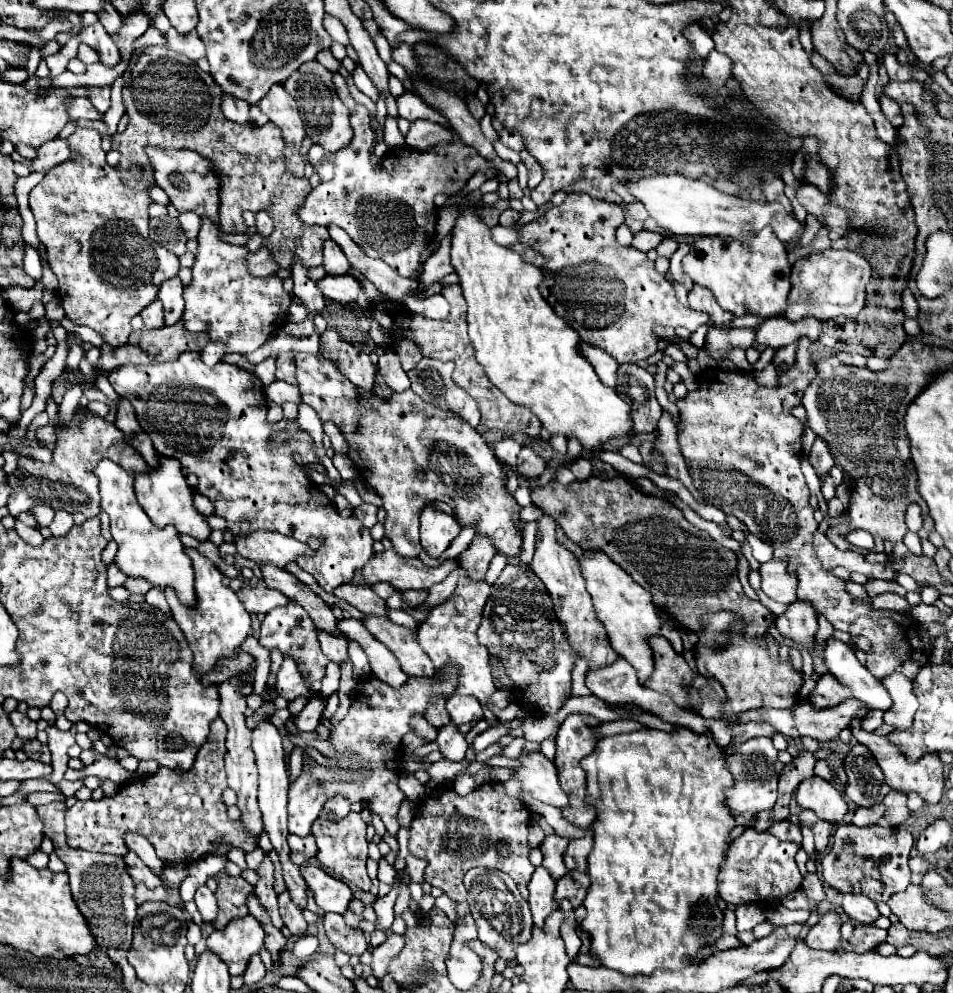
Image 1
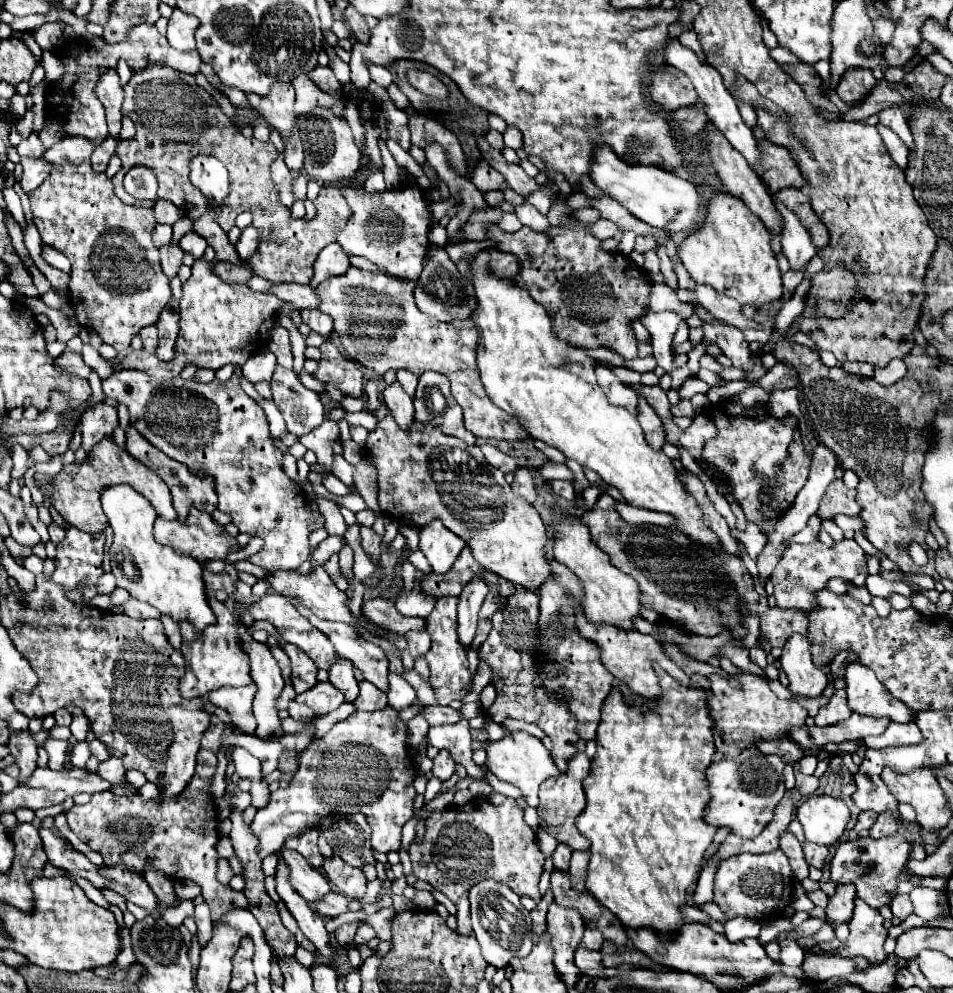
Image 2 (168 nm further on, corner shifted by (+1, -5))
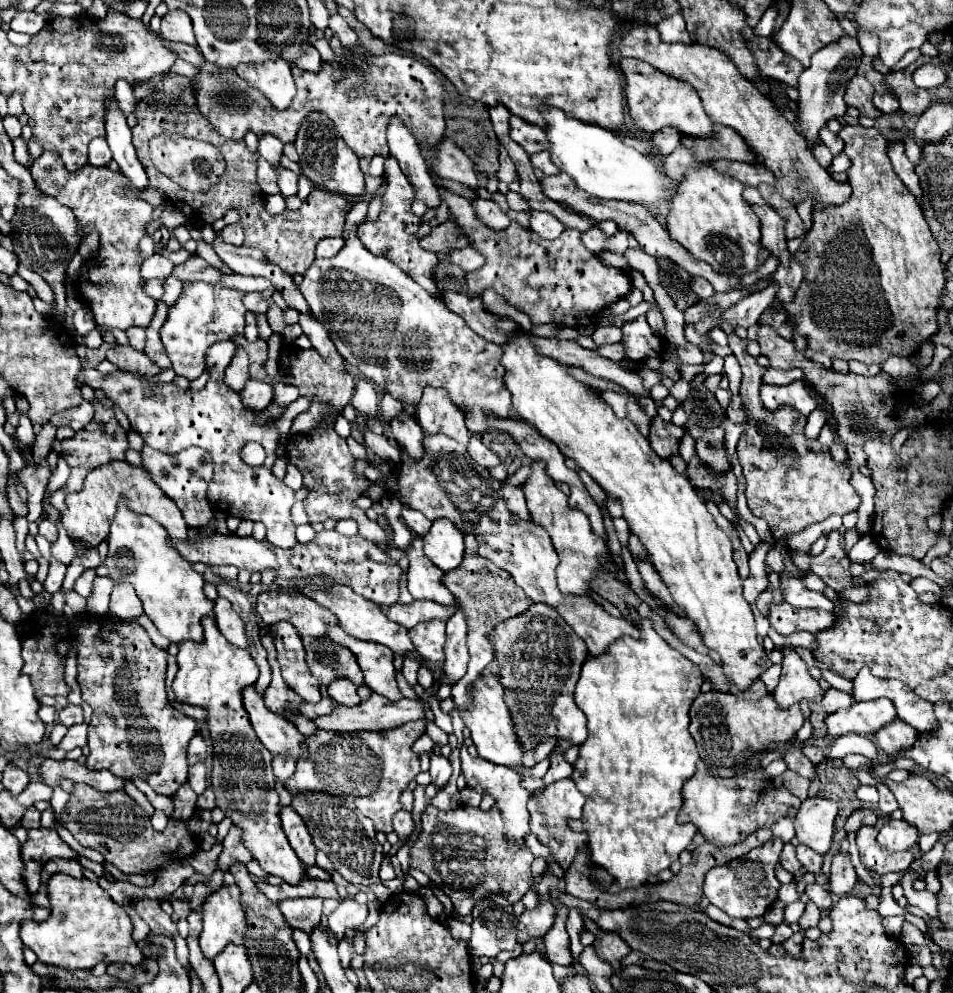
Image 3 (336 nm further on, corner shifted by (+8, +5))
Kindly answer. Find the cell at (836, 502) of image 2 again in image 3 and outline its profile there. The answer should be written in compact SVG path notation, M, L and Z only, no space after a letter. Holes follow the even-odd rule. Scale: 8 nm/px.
M729 335L729 347L733 349L733 355L739 359L741 369L743 369L741 401L743 401L743 407L747 411L747 419L745 419L747 427L745 427L745 431L739 437L737 455L739 455L739 461L743 465L743 475L747 479L747 491L745 491L745 495L747 495L751 513L757 515L757 517L761 517L761 519L765 519L769 523L769 527L771 527L771 533L773 533L775 541L781 541L781 539L785 539L785 535L799 533L807 525L823 521L823 519L827 519L833 513L845 515L849 511L855 511L859 507L861 499L859 499L857 491L849 483L849 477L851 477L849 469L845 465L837 465L831 459L829 447L821 445L817 439L807 439L805 437L803 429L805 429L807 417L799 415L795 411L795 407L781 405L781 407L777 407L771 413L769 413L769 409L763 407L761 397L759 397L759 389L763 385L761 383L763 373L753 373L753 365L757 365L757 361L755 361L755 357L747 355L747 341L739 339L737 335Z

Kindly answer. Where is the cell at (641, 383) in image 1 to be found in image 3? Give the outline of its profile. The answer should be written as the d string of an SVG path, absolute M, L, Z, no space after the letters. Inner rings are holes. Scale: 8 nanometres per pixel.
M655 417L651 423L651 433L649 433L649 443L653 451L659 457L671 459L673 455L679 453L679 443L685 435L685 429L675 425L675 423L665 423L661 417Z

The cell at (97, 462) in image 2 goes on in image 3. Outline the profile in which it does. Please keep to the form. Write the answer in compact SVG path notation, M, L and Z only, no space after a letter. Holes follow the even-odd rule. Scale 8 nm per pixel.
M111 461L107 465L93 469L85 479L83 491L67 497L67 511L61 517L63 517L63 527L67 529L69 537L73 541L79 541L85 547L97 547L101 541L107 541L109 523L115 517L117 501L121 497L125 497L129 501L129 509L133 509L135 513L145 513L145 515L153 517L155 521L159 521L167 529L171 539L185 541L187 525L185 525L183 515L177 509L177 505L173 501L169 501L169 497L165 497L161 493L161 489L157 489L157 485L151 481L151 477L149 477L149 473L145 473L145 469L133 467L127 461Z

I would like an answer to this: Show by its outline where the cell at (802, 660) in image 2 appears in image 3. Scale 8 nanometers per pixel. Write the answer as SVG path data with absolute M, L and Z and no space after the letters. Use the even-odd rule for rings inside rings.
M791 647L783 649L783 671L773 697L779 709L787 709L801 699L815 703L823 697L823 691L819 683L809 675L805 661Z

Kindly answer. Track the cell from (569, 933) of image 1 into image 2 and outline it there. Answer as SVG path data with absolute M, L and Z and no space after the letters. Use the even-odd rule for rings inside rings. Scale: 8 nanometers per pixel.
M582 943L580 947L576 949L576 955L574 955L574 963L576 967L580 967L580 971L588 973L588 971L594 971L602 965L602 957L598 951L592 951L592 949L586 949Z

